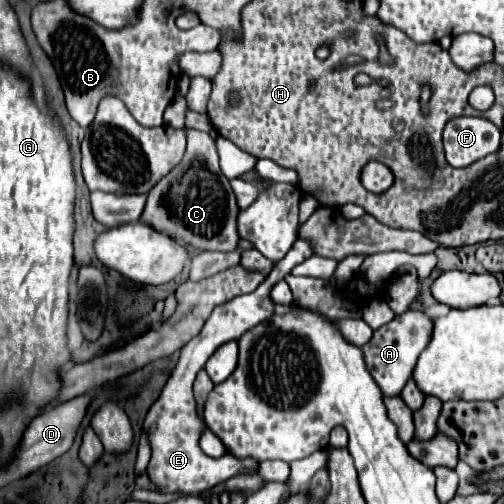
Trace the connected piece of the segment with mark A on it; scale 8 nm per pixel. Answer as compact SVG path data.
M406 310L398 314L392 322L374 330L372 340L362 346L366 368L370 368L370 374L376 384L380 384L384 396L398 396L402 392L404 384L412 376L412 368L416 366L420 352L428 346L428 340L432 338L432 324L434 320L422 310Z

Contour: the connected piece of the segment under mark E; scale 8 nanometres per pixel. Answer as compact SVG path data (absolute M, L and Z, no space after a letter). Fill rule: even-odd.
M298 238L296 244L292 244L292 250L282 260L276 262L276 266L272 268L268 278L260 284L260 288L256 288L250 294L236 296L232 302L226 302L226 304L220 304L218 308L214 308L210 318L206 320L204 328L200 330L200 334L194 336L180 350L180 360L176 364L174 372L170 374L160 398L152 404L152 408L148 410L148 416L144 420L144 432L146 432L150 448L152 448L152 458L148 462L146 472L148 472L148 476L152 476L152 480L156 480L156 484L160 484L160 494L174 494L174 492L202 494L202 492L214 488L216 484L226 482L228 478L232 478L236 474L254 474L258 470L258 464L254 460L238 460L232 454L226 454L222 458L210 458L200 450L198 438L200 438L200 432L202 432L204 424L196 414L192 384L194 384L194 378L196 378L198 370L204 368L206 360L216 352L216 348L220 348L222 344L226 344L230 340L238 340L244 332L254 328L254 324L266 322L276 314L294 312L294 302L288 304L288 306L272 302L270 290L294 266L304 262L312 254L314 254L312 244L304 238Z

